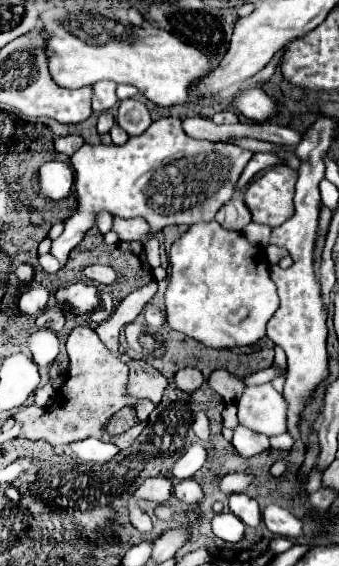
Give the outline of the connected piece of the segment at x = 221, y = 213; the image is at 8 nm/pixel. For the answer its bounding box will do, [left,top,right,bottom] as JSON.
[215,197,251,231]

